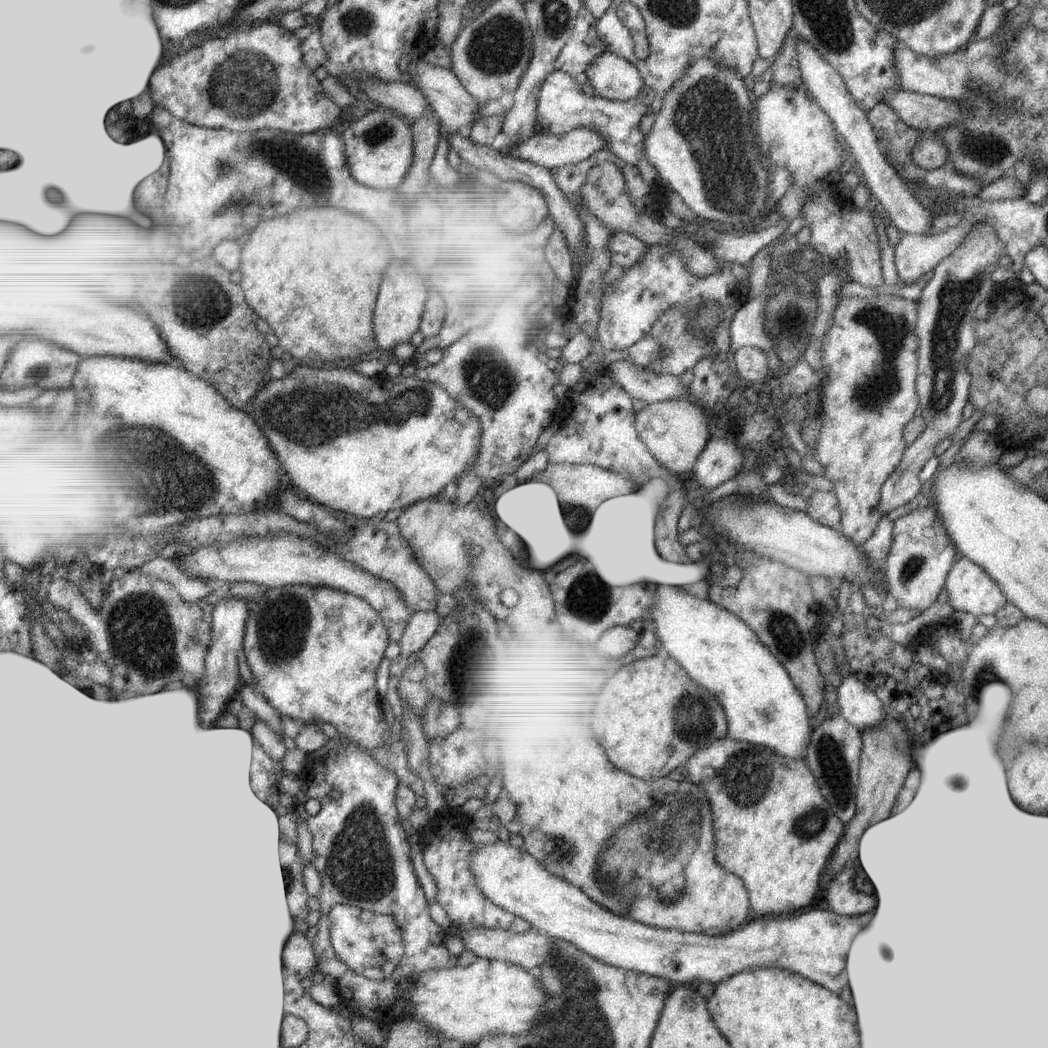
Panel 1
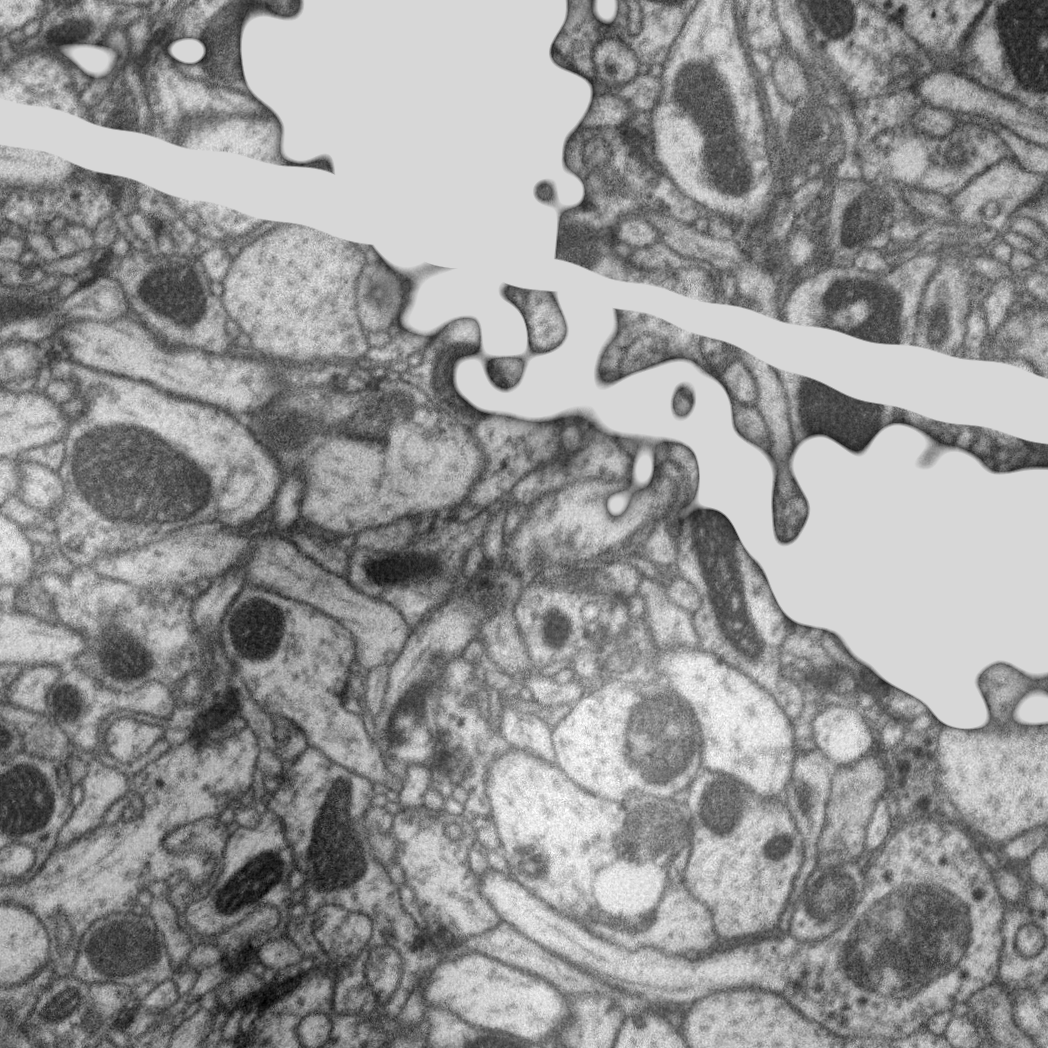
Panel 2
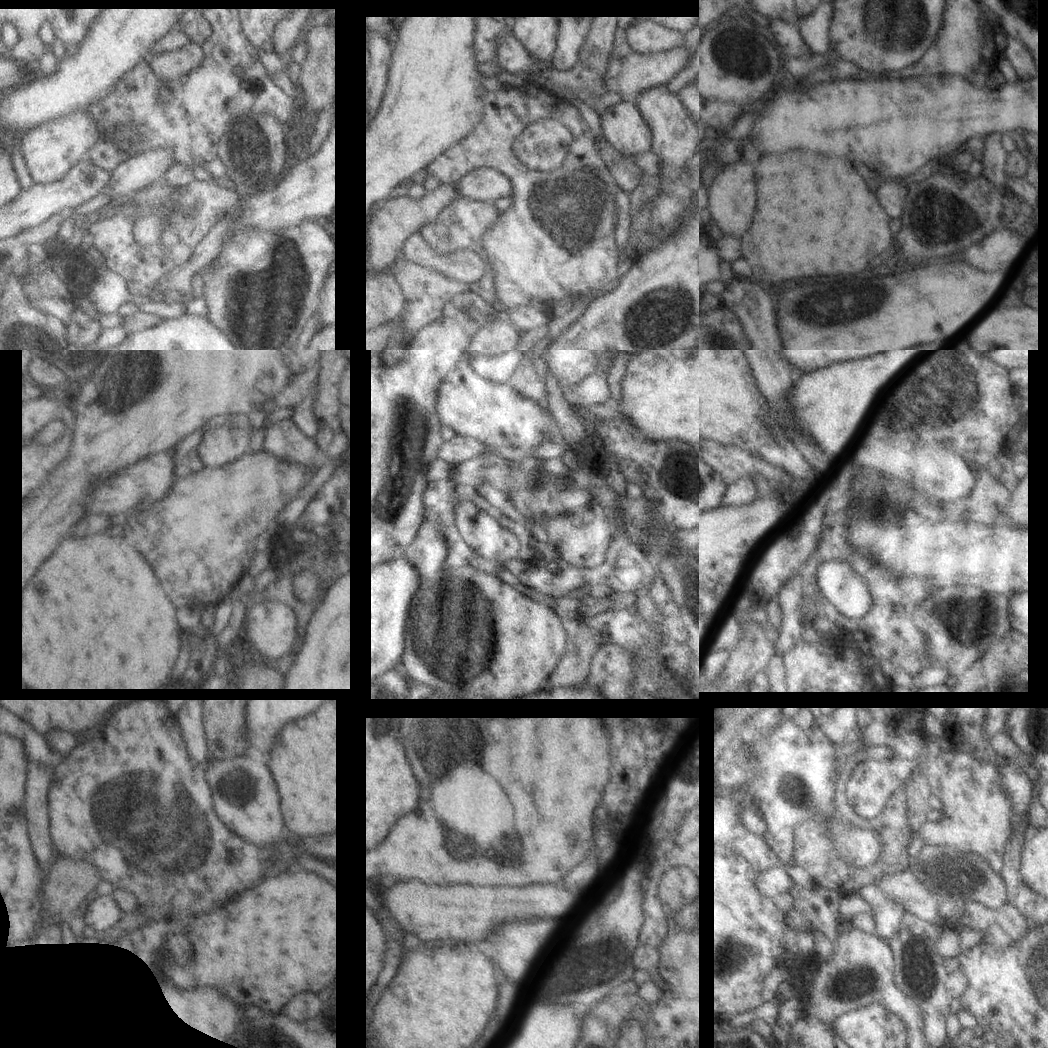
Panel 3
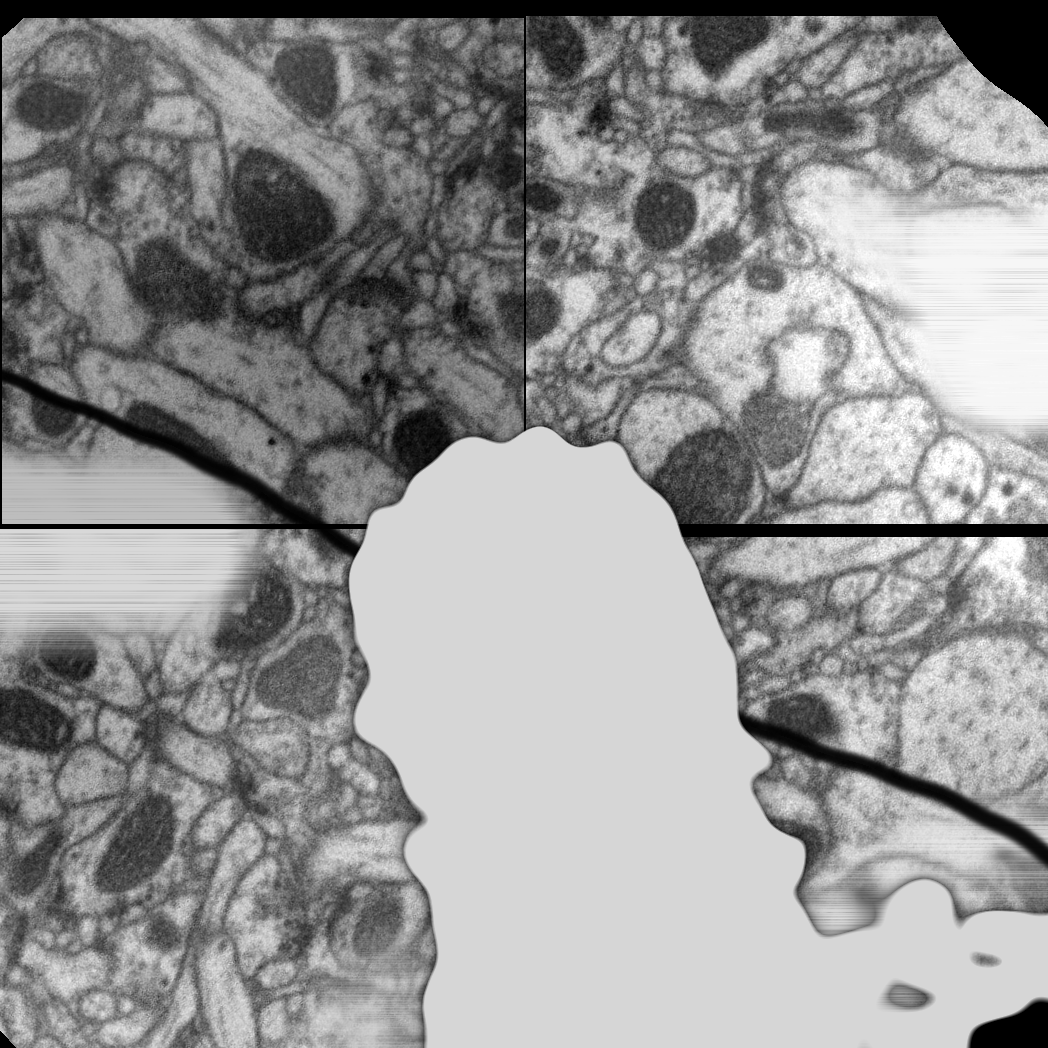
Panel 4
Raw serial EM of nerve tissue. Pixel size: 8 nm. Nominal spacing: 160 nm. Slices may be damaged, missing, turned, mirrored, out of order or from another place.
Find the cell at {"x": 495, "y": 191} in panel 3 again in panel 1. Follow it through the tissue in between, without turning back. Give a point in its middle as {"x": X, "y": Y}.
{"x": 625, "y": 250}

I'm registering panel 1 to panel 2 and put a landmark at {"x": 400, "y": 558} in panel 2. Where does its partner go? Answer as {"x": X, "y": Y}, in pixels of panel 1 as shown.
{"x": 426, "y": 543}

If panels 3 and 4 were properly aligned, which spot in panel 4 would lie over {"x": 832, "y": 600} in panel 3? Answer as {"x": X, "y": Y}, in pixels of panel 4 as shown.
{"x": 386, "y": 181}

